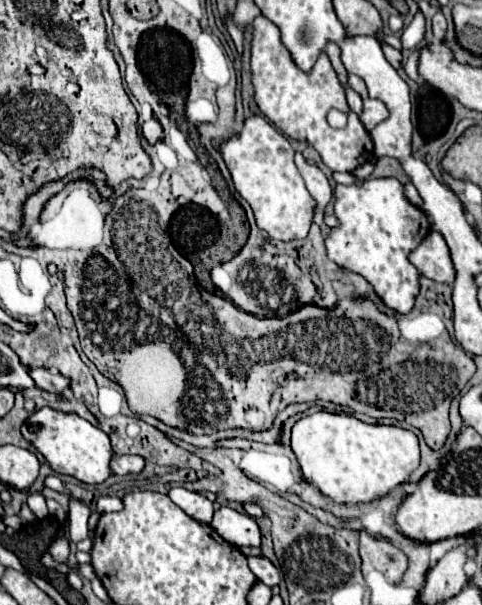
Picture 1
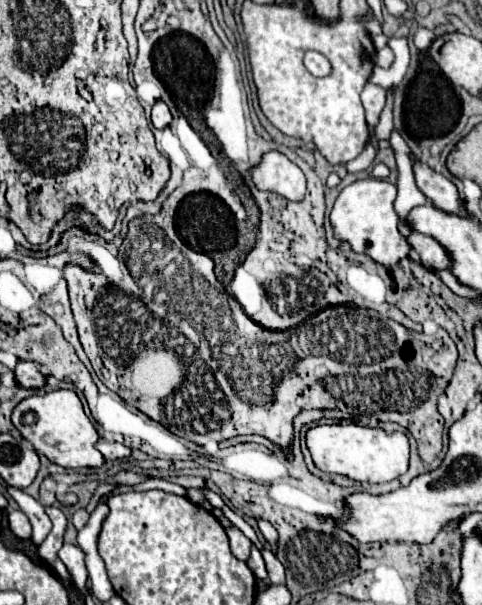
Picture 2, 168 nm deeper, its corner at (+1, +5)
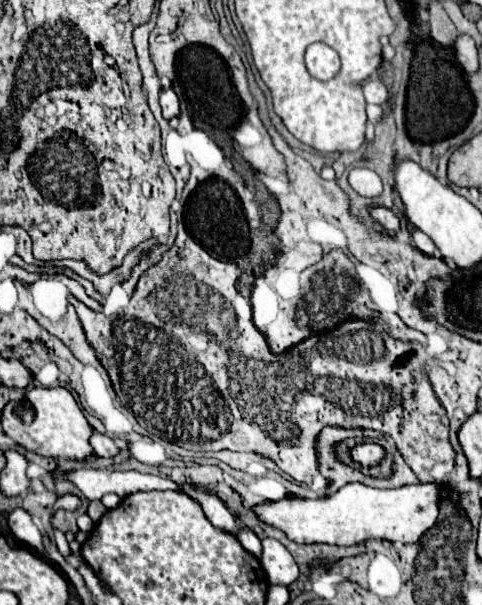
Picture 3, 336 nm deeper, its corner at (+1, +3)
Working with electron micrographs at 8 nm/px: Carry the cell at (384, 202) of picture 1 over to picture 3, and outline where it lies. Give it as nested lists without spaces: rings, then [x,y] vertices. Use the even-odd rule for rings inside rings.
[[[372,208],[372,216],[374,216],[374,220],[378,220],[382,224],[384,230],[388,230],[388,232],[398,230],[398,218],[392,214],[392,210],[388,210],[388,208]]]

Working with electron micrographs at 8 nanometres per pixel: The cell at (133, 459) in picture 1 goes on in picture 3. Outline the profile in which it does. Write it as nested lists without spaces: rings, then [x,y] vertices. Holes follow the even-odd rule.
[[[96,430],[92,432],[90,444],[92,444],[92,448],[94,448],[94,454],[96,454],[96,456],[102,456],[102,458],[112,458],[112,456],[116,456],[116,454],[120,452],[120,448],[116,446],[116,442],[114,442],[110,436],[100,434],[100,432],[96,432]]]

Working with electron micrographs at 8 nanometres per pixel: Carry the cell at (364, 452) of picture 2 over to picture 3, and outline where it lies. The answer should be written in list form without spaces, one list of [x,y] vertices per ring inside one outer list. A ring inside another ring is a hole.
[[[362,444],[352,450],[352,458],[362,466],[374,466],[384,458],[384,450],[378,444]]]

